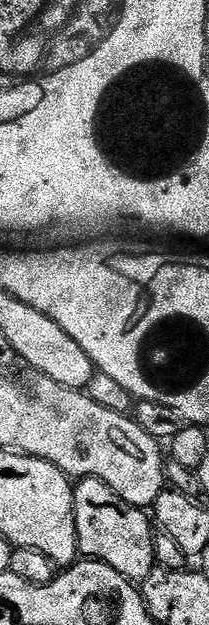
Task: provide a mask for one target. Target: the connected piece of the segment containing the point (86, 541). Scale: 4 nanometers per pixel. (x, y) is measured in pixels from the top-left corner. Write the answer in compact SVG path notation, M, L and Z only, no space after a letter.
M95 476L79 479L74 484L74 517L78 535L78 551L83 557L99 560L125 580L141 582L156 566L154 563L155 529L143 509L132 506Z

